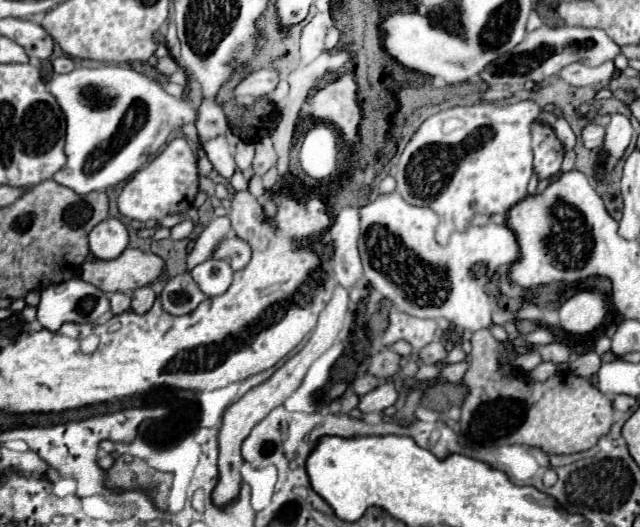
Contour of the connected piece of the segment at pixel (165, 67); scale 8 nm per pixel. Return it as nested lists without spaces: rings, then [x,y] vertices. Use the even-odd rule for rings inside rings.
[[[168,55],[168,57],[162,57],[162,59],[158,59],[158,63],[156,63],[156,69],[160,71],[160,73],[164,73],[164,75],[172,75],[174,71],[178,71],[180,69],[180,65]]]

